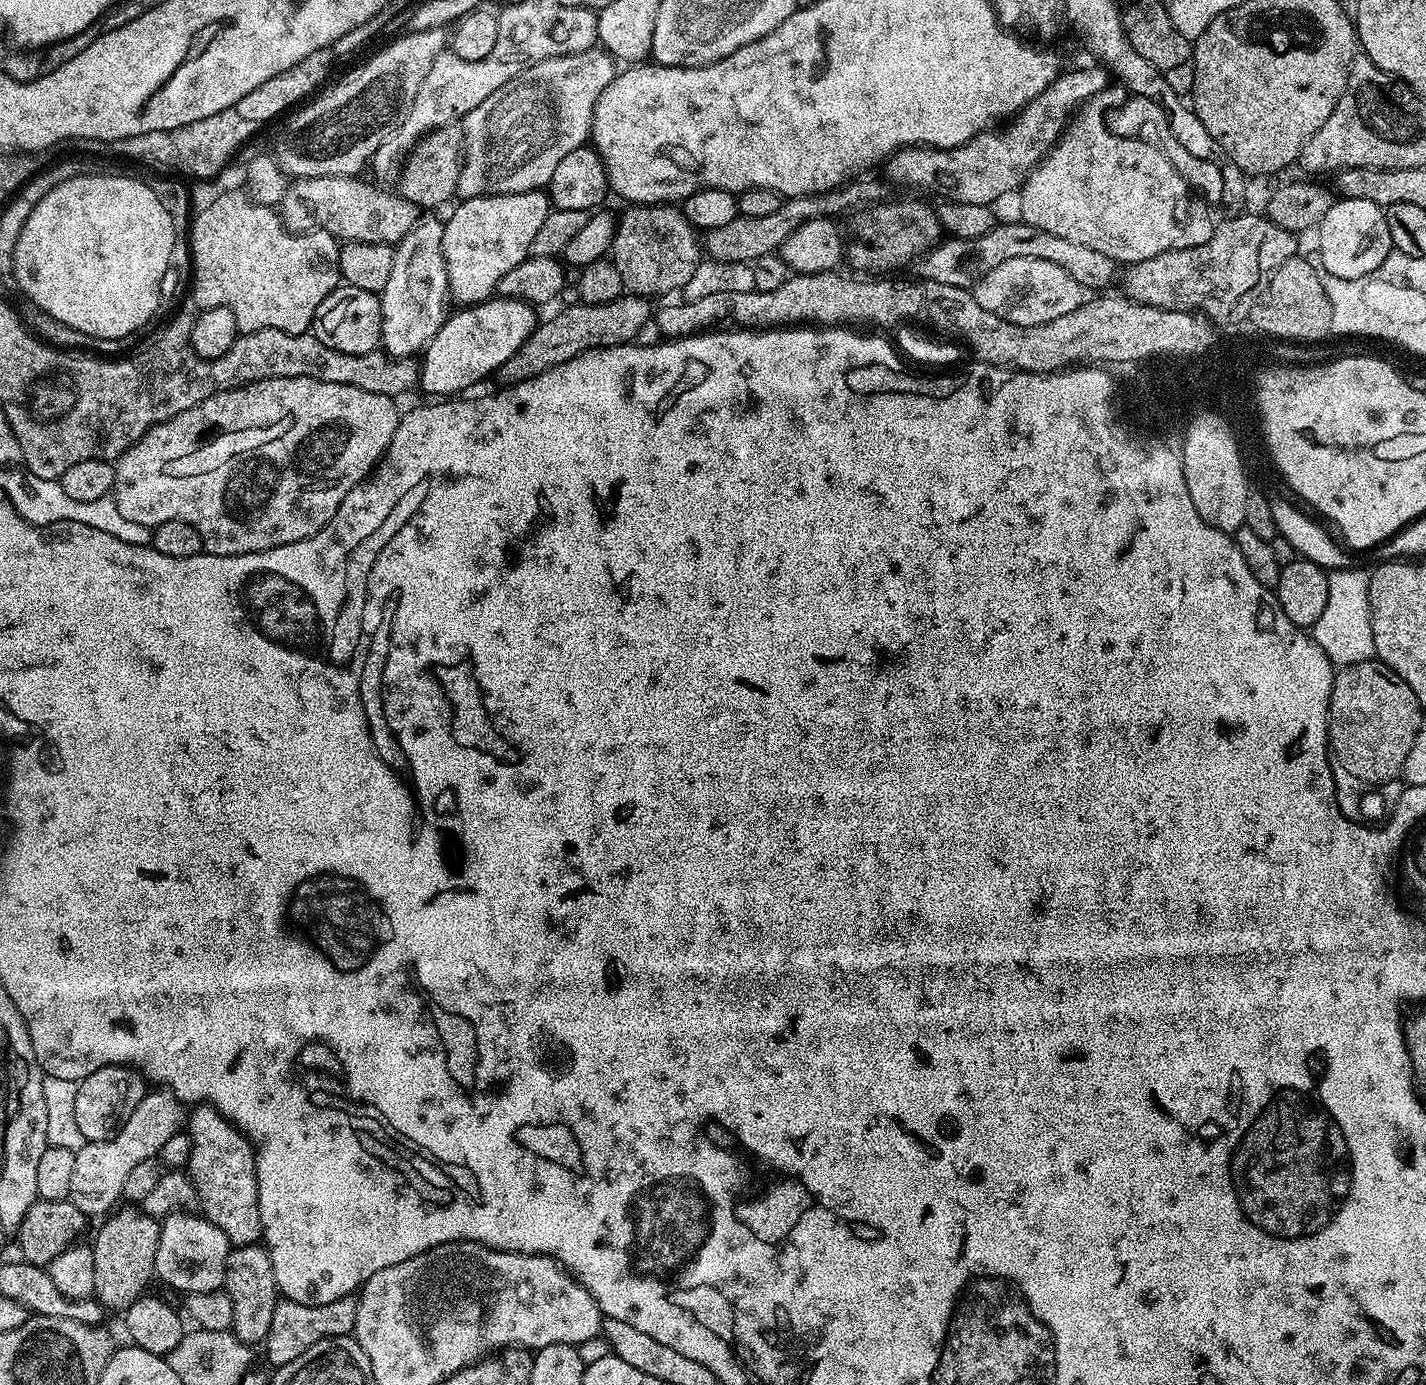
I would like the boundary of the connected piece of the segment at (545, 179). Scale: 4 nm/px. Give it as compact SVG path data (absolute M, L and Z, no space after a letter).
M604 50L550 57L549 60L529 65L500 89L478 102L478 106L466 113L458 124L462 133L462 163L455 195L469 200L479 196L535 192L548 185L558 162L562 162L562 158L566 158L570 150L583 148L589 143L592 110L602 90L612 87L612 79L618 75L618 68L615 66L617 67L613 57Z

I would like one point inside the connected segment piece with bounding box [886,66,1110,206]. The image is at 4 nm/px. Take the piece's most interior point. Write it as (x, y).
(993, 163)

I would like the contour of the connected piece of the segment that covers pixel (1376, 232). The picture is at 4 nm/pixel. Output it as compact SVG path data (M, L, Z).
M1366 198L1333 199L1332 205L1318 221L1319 228L1320 233L1316 236L1316 244L1320 247L1319 267L1327 275L1337 276L1338 279L1354 279L1370 274L1393 251L1384 208L1374 202L1366 202Z

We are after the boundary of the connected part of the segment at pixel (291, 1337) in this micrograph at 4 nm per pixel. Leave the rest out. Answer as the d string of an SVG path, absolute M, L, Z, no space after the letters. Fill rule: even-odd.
M349 1294L338 1296L334 1302L325 1304L299 1304L287 1298L277 1299L274 1316L270 1318L270 1330L264 1339L262 1351L268 1355L273 1369L278 1369L286 1362L294 1362L298 1354L306 1354L314 1342L327 1336L352 1336L356 1330L357 1297Z

